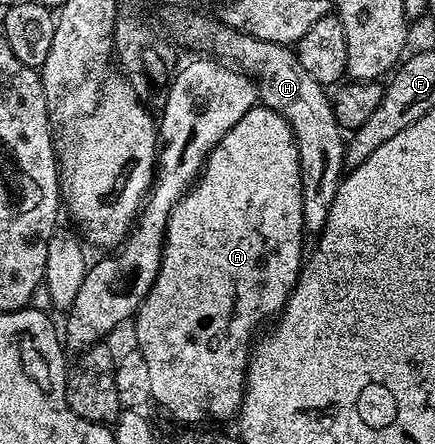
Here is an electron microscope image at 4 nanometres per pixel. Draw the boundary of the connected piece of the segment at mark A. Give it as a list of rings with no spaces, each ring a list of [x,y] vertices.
[[[255,107],[247,111],[244,119],[216,143],[216,147],[208,155],[206,166],[202,168],[202,176],[189,193],[182,196],[166,228],[166,244],[162,247],[160,271],[142,301],[136,316],[133,318],[134,337],[138,340],[138,349],[142,352],[142,361],[146,364],[146,385],[158,405],[163,405],[178,421],[186,423],[210,423],[206,421],[226,421],[235,416],[242,408],[242,394],[246,392],[246,367],[250,363],[254,332],[266,320],[277,318],[286,308],[286,300],[298,283],[298,274],[304,264],[302,253],[302,184],[300,183],[300,159],[296,139],[290,124],[276,111],[265,107]]]

